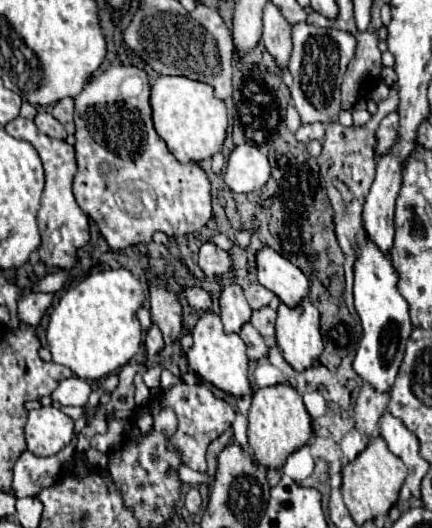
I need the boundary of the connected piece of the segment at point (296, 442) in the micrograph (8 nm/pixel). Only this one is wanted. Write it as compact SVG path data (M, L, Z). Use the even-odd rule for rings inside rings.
M278 384L272 388L258 388L254 392L248 412L248 444L254 452L252 458L258 466L282 468L282 462L286 462L286 458L294 450L298 450L298 446L306 446L310 434L310 416L304 408L302 396L292 386Z

